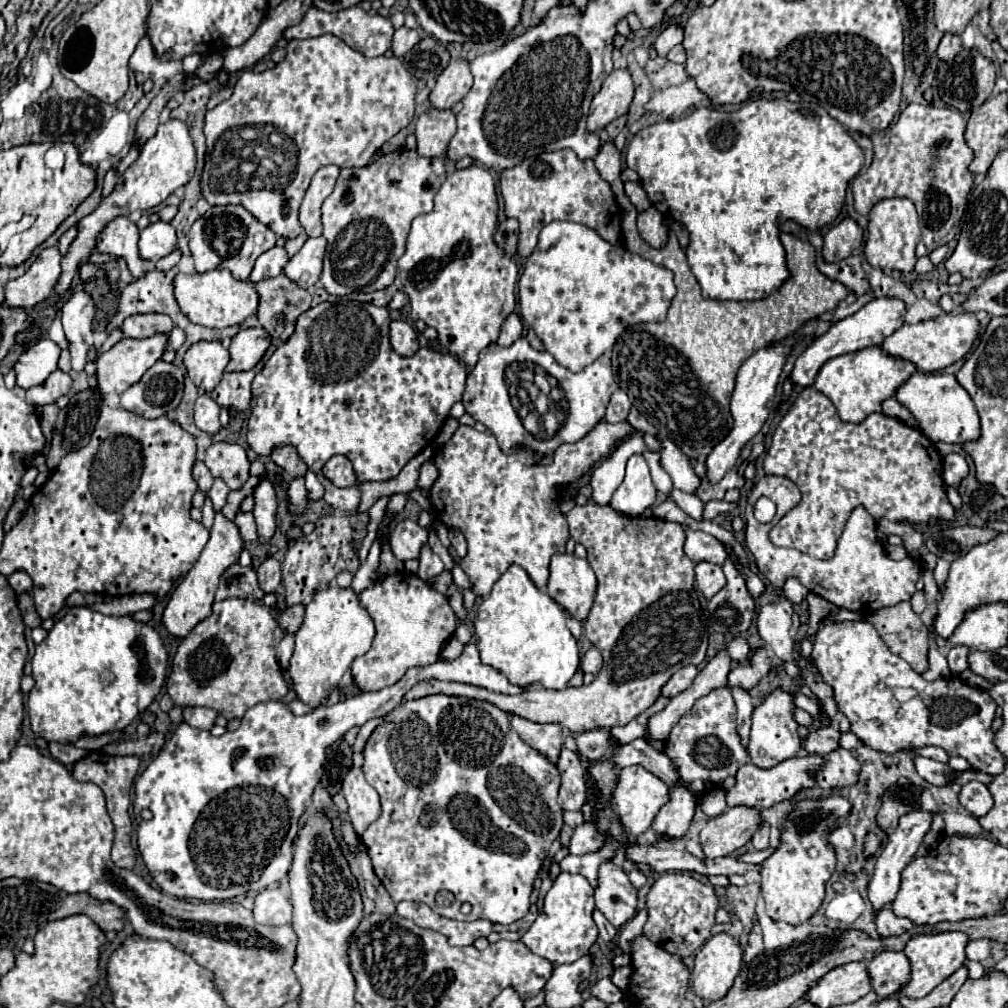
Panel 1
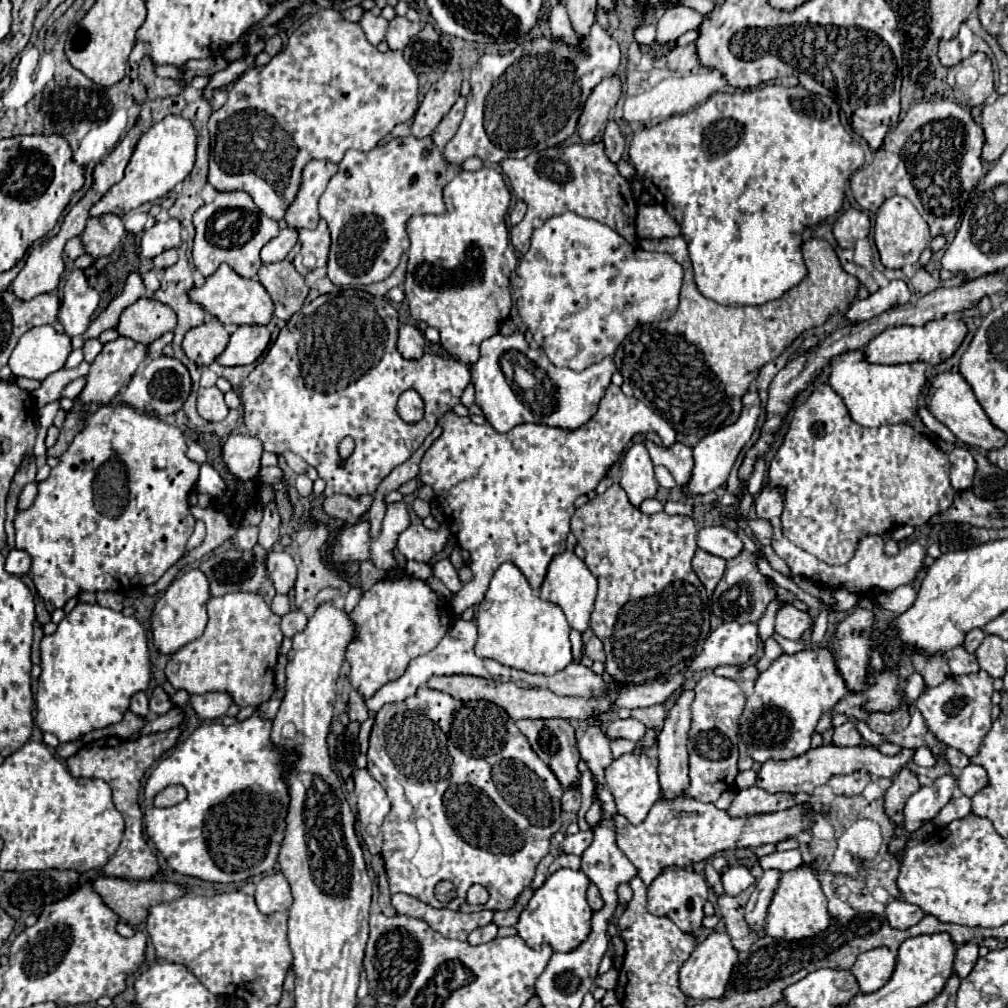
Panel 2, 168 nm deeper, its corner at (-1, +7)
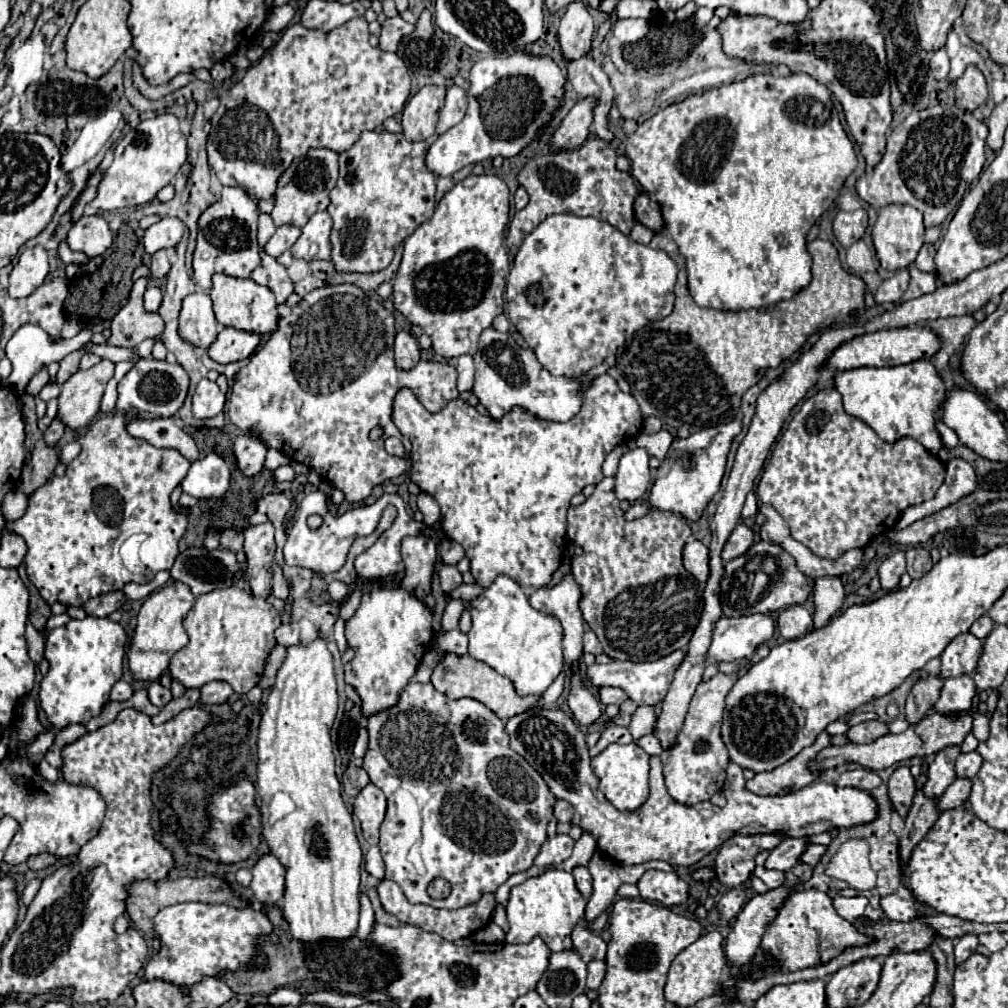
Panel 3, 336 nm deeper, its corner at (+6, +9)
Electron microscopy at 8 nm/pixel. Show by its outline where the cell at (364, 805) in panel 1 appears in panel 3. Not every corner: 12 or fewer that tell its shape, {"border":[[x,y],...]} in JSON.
{"border":[[375,784],[355,798],[353,814],[361,820],[369,844],[379,844],[385,796]]}

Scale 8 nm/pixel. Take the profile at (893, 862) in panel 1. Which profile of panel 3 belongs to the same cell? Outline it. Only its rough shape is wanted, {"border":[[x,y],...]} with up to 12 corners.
{"border":[[959,746],[935,754],[927,768],[925,794],[939,798],[955,780]]}

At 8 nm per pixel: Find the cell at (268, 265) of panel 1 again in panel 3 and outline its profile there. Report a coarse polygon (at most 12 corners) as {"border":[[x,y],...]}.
{"border":[[279,226],[265,252],[281,256],[297,242],[301,228]]}

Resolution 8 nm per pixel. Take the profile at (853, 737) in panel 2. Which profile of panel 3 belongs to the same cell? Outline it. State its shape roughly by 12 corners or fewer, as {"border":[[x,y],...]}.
{"border":[[881,720],[851,726],[847,738],[855,744],[875,742],[889,734]]}

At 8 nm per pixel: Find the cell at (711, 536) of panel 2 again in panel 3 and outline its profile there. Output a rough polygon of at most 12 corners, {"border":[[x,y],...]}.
{"border":[[739,524],[723,548],[723,560],[739,558],[753,544],[753,528]]}

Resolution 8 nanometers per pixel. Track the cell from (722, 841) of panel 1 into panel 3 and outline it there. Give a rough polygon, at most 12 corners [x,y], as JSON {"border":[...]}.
{"border":[[829,744],[813,746],[775,770],[755,774],[747,788],[759,796],[795,792],[819,780],[809,762]]}

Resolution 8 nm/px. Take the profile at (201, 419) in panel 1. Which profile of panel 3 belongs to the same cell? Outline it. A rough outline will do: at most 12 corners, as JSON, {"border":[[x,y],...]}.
{"border":[[203,378],[193,394],[193,416],[223,412],[225,394]]}

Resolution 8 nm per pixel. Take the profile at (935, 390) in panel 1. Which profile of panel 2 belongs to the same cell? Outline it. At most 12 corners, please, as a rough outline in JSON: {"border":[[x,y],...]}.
{"border":[[958,372],[928,380],[926,408],[968,446],[992,450],[992,426]]}

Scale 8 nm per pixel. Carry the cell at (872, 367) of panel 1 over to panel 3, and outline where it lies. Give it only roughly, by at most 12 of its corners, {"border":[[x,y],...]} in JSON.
{"border":[[931,360],[835,374],[845,412],[885,442],[943,444]]}

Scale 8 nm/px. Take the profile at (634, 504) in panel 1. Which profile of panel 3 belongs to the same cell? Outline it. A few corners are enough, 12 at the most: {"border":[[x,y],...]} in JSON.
{"border":[[633,448],[619,460],[619,500],[639,500],[651,482],[649,454]]}

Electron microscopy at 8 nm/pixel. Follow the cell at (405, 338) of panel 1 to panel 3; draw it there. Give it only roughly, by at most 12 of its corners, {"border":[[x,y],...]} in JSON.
{"border":[[409,332],[395,338],[395,364],[411,370],[421,350]]}

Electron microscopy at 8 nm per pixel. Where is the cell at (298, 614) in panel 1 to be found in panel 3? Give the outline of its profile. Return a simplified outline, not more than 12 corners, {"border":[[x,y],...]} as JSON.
{"border":[[281,624],[275,630],[277,644],[299,644],[299,624]]}

